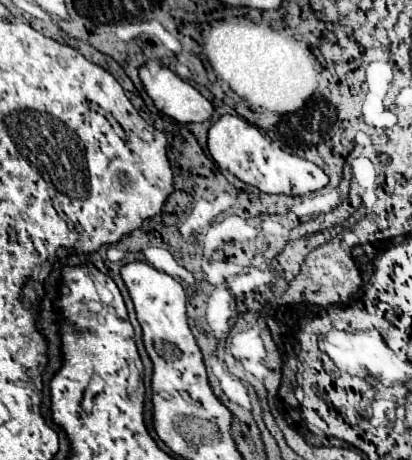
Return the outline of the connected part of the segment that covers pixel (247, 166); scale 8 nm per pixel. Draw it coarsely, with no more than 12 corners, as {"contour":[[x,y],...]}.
{"contour":[[224,114],[208,130],[214,162],[264,194],[328,184],[310,160]]}

